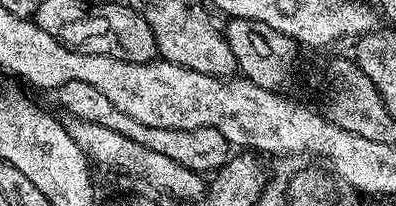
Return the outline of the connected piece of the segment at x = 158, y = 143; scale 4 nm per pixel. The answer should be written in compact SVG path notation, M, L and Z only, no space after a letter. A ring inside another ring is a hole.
M64 82L64 86L56 89L58 104L65 115L75 116L84 122L96 122L96 126L108 126L108 130L116 130L116 134L124 134L132 138L132 142L140 142L148 146L148 150L156 150L172 158L172 162L180 162L180 166L188 166L188 170L199 174L213 174L226 165L232 155L232 145L215 128L197 128L196 130L160 130L152 126L144 126L144 122L136 122L136 118L128 118L124 110L116 110L100 90L88 86L85 82Z

